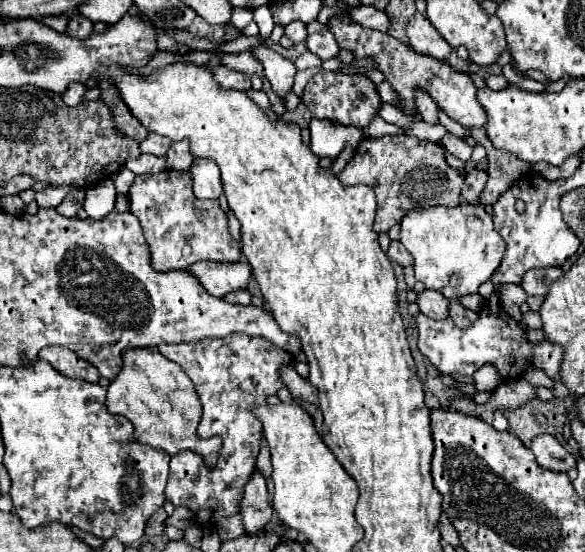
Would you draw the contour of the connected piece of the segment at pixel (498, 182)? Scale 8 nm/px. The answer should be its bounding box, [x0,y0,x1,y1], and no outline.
[469,130,533,204]

